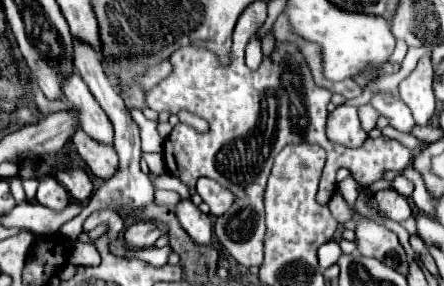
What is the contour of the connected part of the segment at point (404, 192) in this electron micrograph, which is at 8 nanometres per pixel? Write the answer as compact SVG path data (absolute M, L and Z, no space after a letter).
M399 176L399 178L395 178L393 180L393 188L401 194L401 196L405 196L405 198L409 198L411 194L413 194L413 182L411 180L407 180L407 178L403 178L403 176Z

